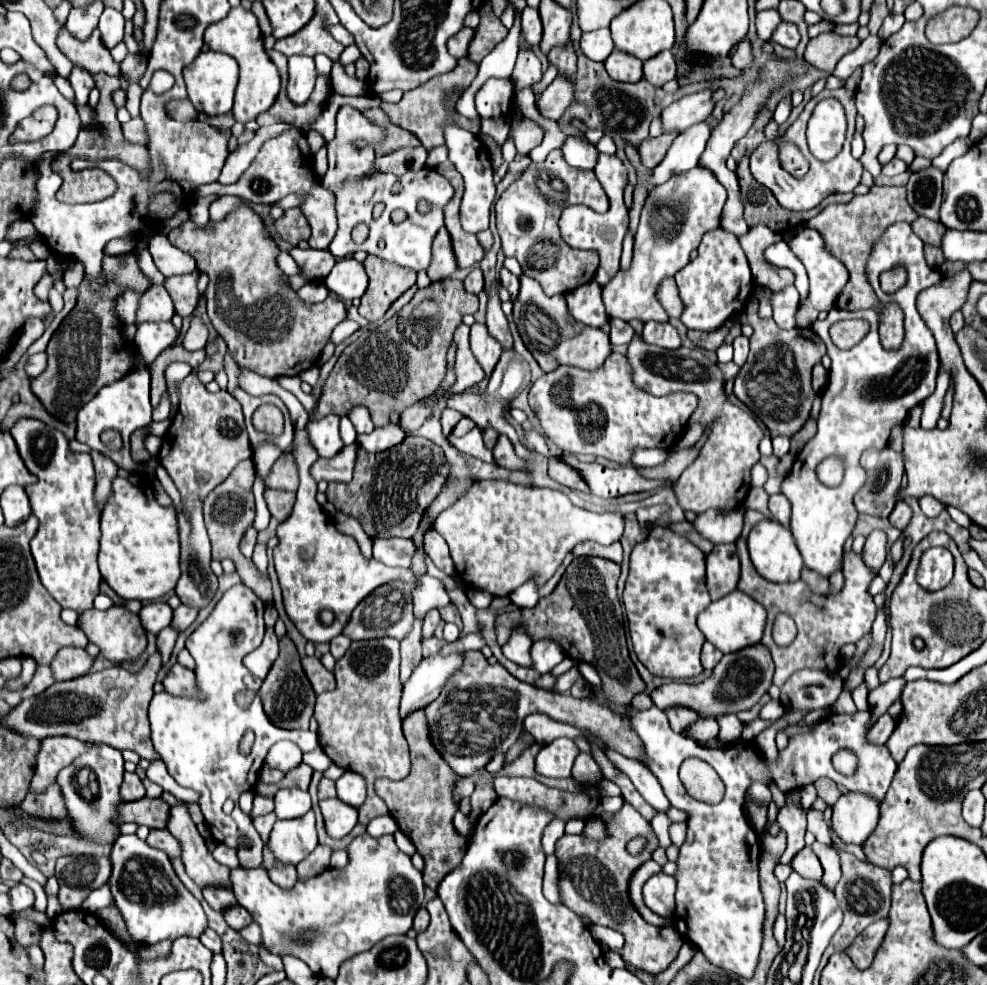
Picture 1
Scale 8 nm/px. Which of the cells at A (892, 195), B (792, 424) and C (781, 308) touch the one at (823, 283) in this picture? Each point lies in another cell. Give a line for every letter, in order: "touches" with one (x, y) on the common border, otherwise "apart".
A: touches (836, 259)
B: touches (803, 327)
C: touches (795, 315)

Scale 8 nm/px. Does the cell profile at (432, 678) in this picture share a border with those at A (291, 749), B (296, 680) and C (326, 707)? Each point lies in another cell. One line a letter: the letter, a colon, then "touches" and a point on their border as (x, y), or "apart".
A: apart
B: apart
C: touches (400, 701)

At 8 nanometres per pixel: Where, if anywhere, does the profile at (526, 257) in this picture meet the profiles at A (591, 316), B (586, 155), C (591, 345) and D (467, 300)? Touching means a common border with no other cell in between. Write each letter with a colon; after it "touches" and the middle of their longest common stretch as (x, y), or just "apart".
A: touches (579, 286)
B: touches (572, 165)
C: touches (541, 286)
D: apart

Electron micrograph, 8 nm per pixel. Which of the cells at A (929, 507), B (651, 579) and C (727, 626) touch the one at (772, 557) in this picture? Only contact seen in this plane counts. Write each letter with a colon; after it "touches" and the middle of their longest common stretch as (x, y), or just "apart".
A: apart
B: apart
C: apart

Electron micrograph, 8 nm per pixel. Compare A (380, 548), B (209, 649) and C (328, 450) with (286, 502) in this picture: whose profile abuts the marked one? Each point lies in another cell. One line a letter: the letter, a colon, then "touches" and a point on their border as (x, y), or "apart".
A: apart
B: apart
C: apart

